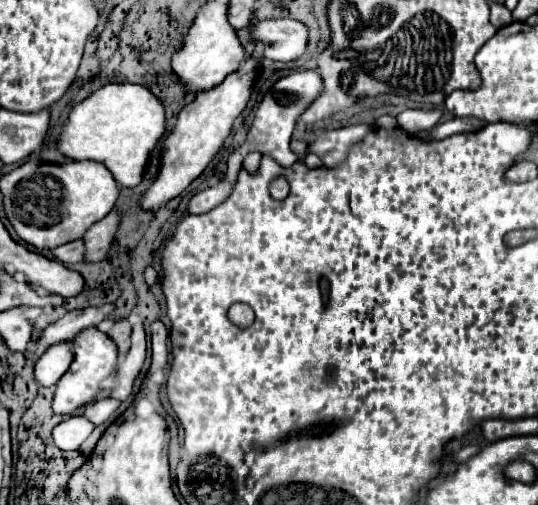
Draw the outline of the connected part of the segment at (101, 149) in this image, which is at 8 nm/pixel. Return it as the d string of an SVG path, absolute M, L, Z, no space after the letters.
M109 83L73 107L59 137L59 151L75 161L93 159L105 163L119 187L137 187L149 153L165 133L165 105L147 87L133 83Z

